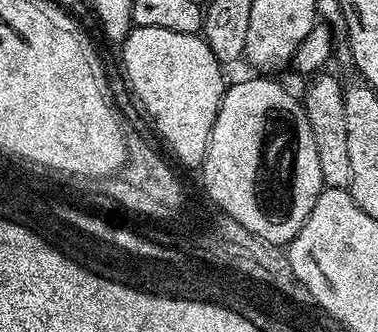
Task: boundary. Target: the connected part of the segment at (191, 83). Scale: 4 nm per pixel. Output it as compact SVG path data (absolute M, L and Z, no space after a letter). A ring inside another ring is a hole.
M133 26L122 49L128 82L152 117L157 132L182 165L199 167L208 151L214 120L224 98L226 81L220 71L222 64L200 34L170 32L170 28Z

